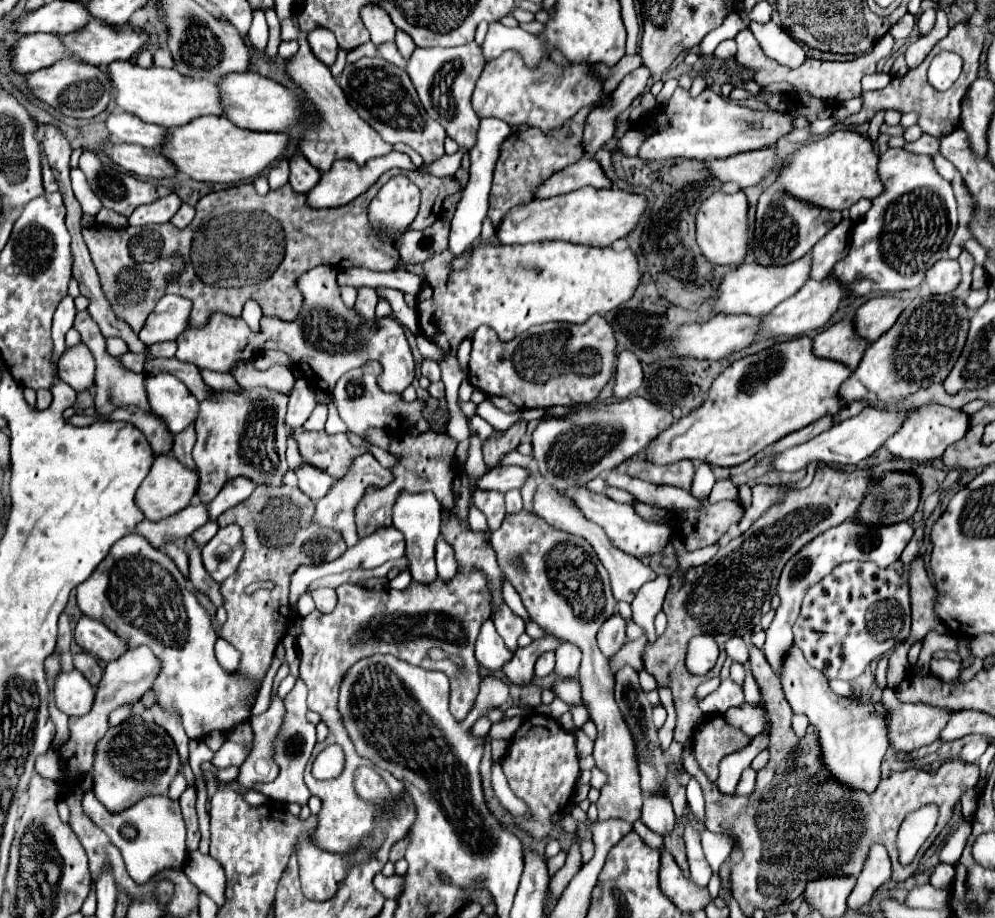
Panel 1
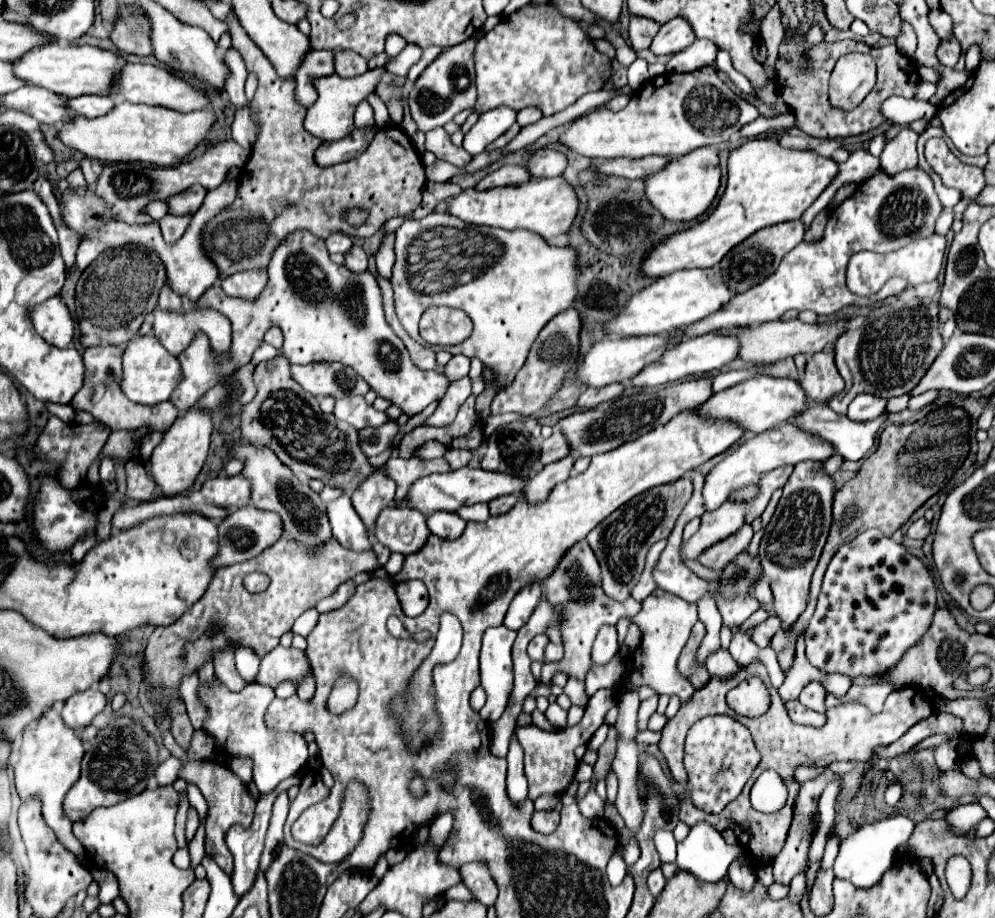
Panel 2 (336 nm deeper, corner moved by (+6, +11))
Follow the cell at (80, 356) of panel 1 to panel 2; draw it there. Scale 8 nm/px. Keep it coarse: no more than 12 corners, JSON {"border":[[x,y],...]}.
{"border":[[60,296],[30,312],[36,332],[56,348],[70,348],[74,320]]}

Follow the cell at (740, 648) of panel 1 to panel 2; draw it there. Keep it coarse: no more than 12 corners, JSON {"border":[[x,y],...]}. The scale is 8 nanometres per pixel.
{"border":[[776,616],[756,624],[750,632],[752,642],[768,646],[780,630]]}

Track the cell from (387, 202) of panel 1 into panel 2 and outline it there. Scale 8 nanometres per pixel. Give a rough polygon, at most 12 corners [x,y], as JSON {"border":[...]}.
{"border":[[432,212],[396,230],[396,316],[466,312],[484,420],[576,300],[576,248]]}

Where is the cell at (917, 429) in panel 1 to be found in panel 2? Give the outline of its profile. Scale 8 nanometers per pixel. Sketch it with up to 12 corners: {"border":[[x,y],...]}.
{"border":[[824,404],[794,418],[834,444],[844,460],[860,460],[876,442],[882,414],[854,422]]}

